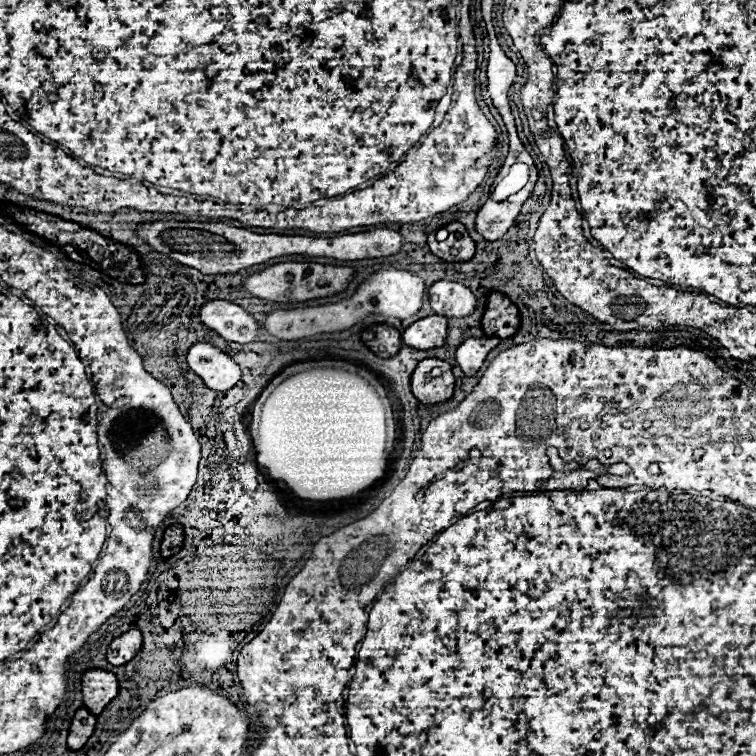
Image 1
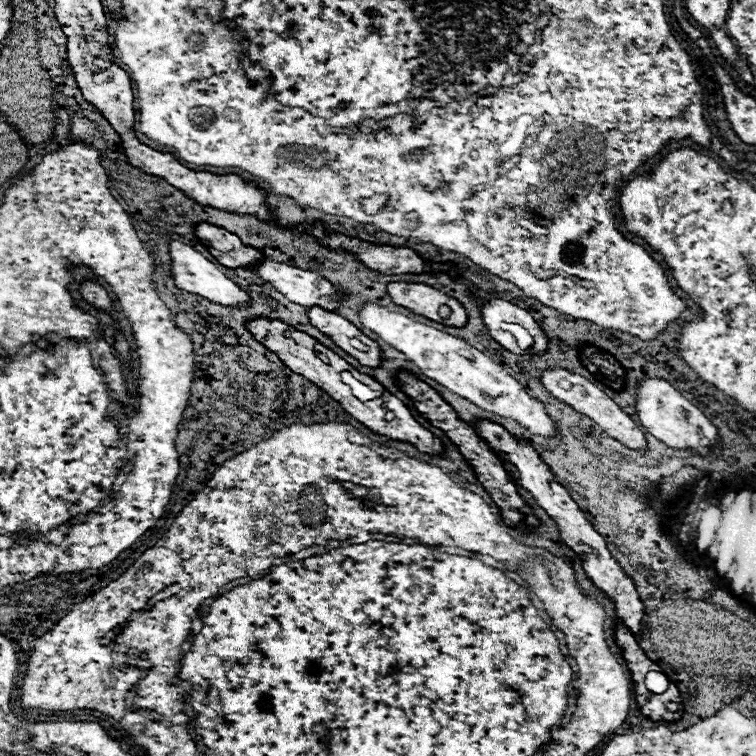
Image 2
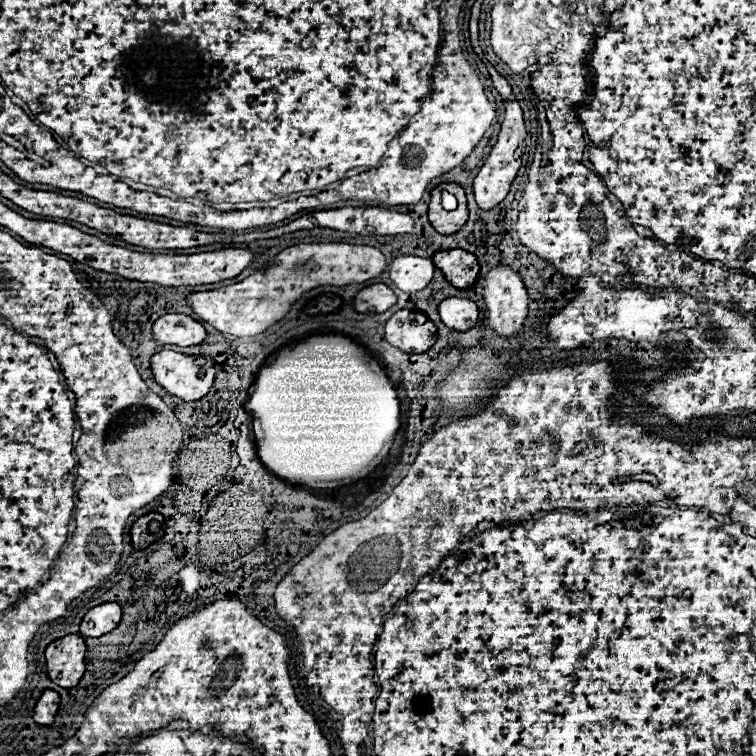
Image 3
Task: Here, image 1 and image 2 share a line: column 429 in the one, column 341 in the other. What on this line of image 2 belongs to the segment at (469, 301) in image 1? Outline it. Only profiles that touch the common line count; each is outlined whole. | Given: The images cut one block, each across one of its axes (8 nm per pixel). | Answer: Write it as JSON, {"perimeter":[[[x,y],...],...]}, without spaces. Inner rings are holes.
{"perimeter":[[[266,258],[260,262],[254,272],[268,284],[272,284],[280,294],[284,294],[288,300],[310,308],[310,306],[322,306],[326,310],[336,310],[338,302],[342,298],[342,290],[336,290],[326,278],[322,278],[316,272],[306,272],[294,266],[288,266],[284,262],[274,262]]]}

